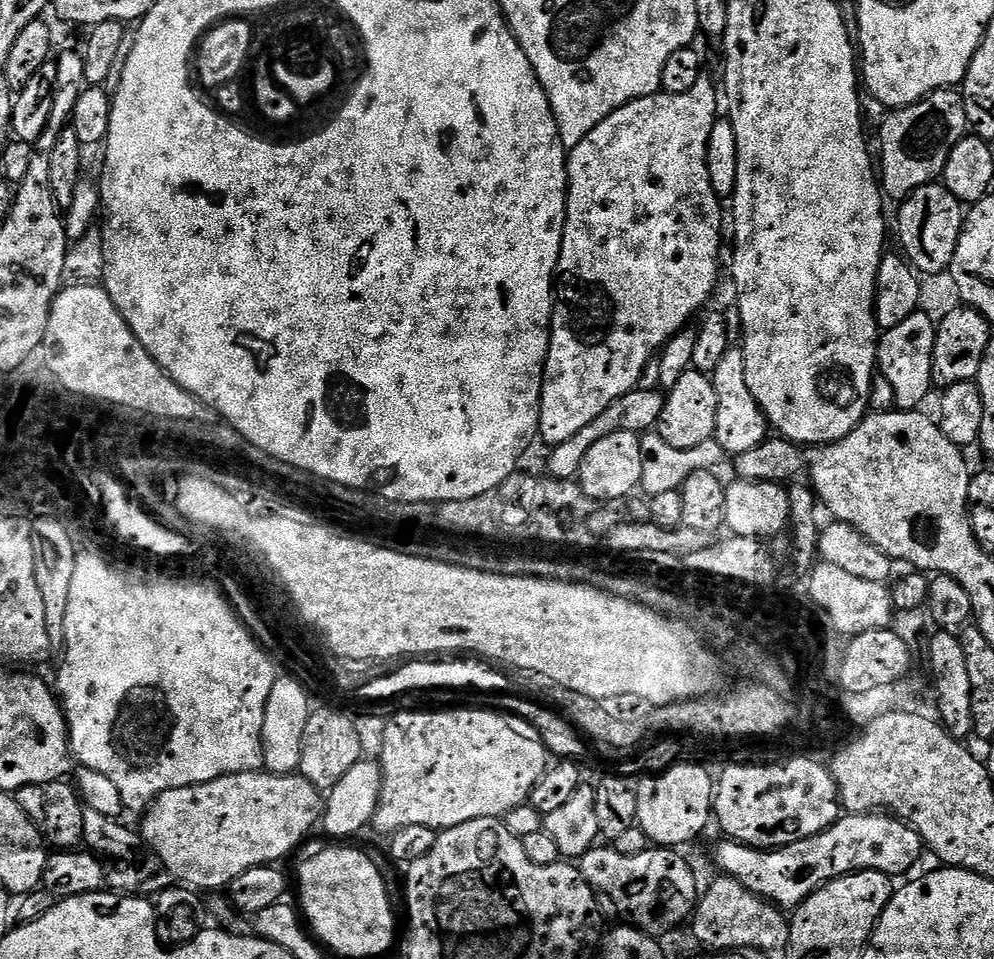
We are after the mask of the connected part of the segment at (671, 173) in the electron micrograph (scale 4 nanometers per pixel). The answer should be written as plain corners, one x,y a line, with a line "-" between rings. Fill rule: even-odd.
701,78
698,86
694,86
694,90
690,90
686,94
670,94
661,91
655,96
643,96
637,100
632,100
628,104
622,105
616,111
610,113
603,122
593,130
577,148
571,149
568,158
568,213
566,214
566,226
564,227
564,241
562,242
562,250
560,251
560,267
558,269
558,287
554,292
554,311
552,314
552,341
548,347
548,362
544,365
544,389
542,390
542,398
540,399
540,431
539,439
545,440
548,446
555,446
566,442
570,438
574,438
574,434
578,434
590,422
594,422
594,418
598,418
606,411
614,402
618,402
627,392
637,391
640,379
644,376
644,371
648,368
648,363
652,360
652,355
659,353
665,347
671,337
678,335
687,329
692,323
692,315
707,302
712,296
712,291
716,288
716,279
720,276
720,243
724,240
724,216
726,220
726,208
722,200
717,196
715,188
712,185
710,170
708,169
708,148
710,146
711,132
718,119
716,113
716,88
708,81
708,78

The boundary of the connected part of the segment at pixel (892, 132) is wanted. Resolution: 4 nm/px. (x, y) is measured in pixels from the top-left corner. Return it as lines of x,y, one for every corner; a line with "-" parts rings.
941,88
938,92
931,92
924,100
911,104
908,108
892,110
887,113
884,125
880,128
880,156
878,152
878,172
882,177
882,188
896,199
903,202
922,186
939,181
944,174
944,167
958,142
962,142
969,135
970,125
964,97
952,88

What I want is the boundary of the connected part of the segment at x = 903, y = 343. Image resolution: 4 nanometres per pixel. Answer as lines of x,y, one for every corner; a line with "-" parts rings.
918,310
910,314
910,318
898,322
898,326
887,329
878,341
878,372
894,385
894,398
899,411
917,411
921,407
920,403
927,398
928,391
933,391
932,367
934,366
937,325
937,321
928,312

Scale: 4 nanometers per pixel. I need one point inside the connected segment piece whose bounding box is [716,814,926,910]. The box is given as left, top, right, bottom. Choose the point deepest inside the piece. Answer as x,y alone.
785,876

